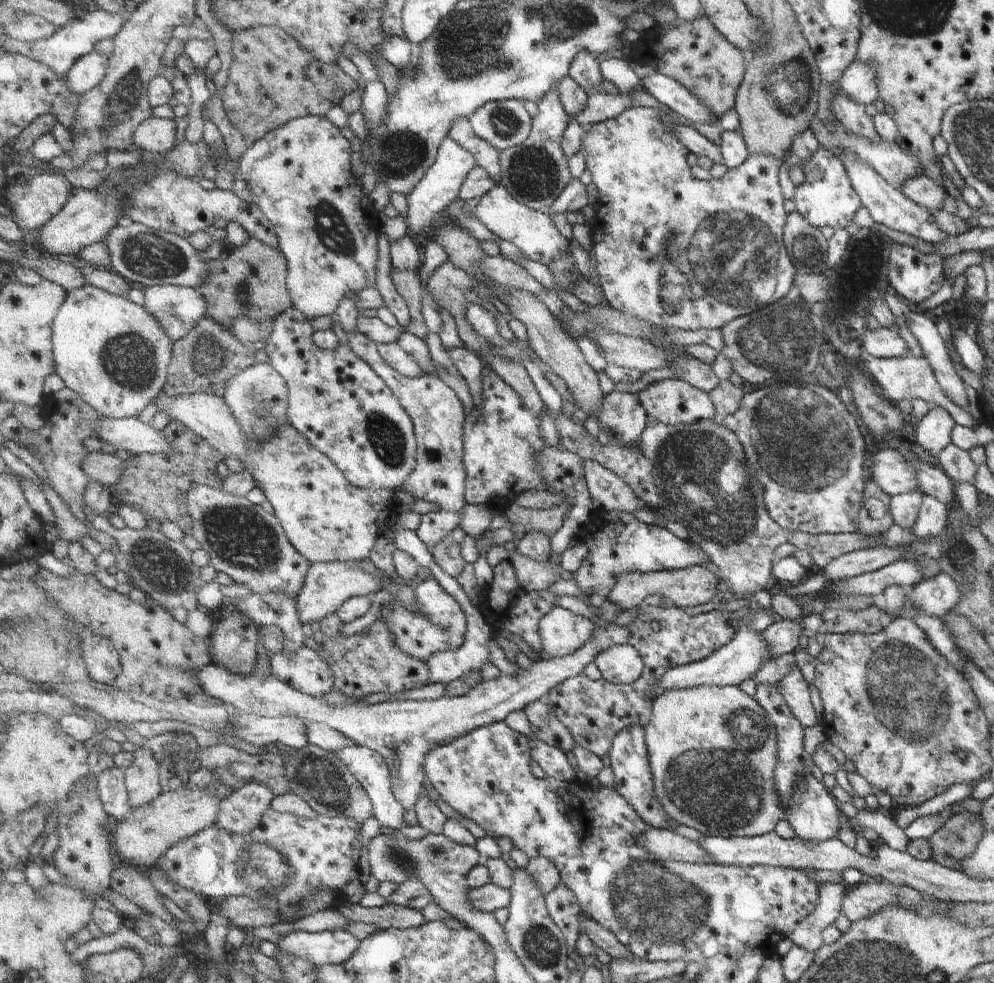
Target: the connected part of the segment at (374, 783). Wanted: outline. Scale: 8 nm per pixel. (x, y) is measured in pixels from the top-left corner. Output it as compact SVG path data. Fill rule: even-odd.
M363 745L343 748L339 752L334 752L347 764L347 768L355 775L355 778L361 783L365 792L371 798L374 804L374 816L382 827L383 831L397 832L399 828L406 825L404 821L404 808L395 798L392 790L391 772L385 762L385 758L376 750Z

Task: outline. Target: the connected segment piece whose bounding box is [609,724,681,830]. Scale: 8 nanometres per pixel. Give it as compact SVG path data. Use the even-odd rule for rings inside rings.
M635 724L635 726L619 732L613 740L609 757L610 767L614 773L614 787L635 808L637 814L641 816L641 820L656 829L674 830L676 826L681 825L665 812L665 806L661 806L661 800L657 798L656 778L653 775L652 760L644 726Z

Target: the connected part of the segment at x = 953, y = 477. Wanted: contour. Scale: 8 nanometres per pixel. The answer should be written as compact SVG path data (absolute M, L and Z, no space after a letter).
M949 443L939 454L933 463L947 476L953 483L973 484L977 466L971 462L967 452Z

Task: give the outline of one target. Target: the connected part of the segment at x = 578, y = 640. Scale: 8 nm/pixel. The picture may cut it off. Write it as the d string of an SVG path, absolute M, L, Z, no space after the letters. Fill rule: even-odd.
M555 607L541 619L540 628L543 650L555 659L576 653L591 642L597 625L571 610Z

